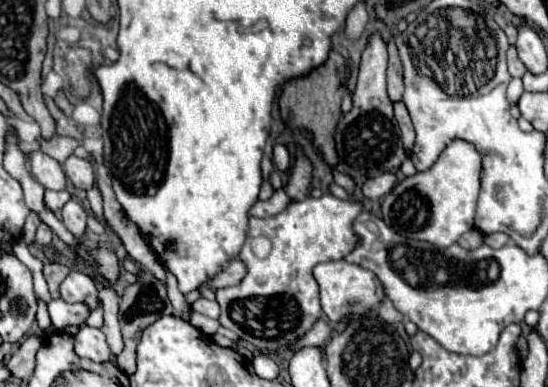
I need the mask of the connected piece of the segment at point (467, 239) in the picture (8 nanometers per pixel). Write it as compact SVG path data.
M468 231L468 233L464 233L464 235L458 239L458 245L464 247L464 249L476 249L476 247L480 247L482 243L484 243L484 241L482 241L482 235L476 233L476 231Z

